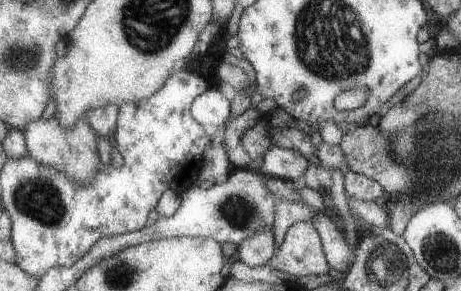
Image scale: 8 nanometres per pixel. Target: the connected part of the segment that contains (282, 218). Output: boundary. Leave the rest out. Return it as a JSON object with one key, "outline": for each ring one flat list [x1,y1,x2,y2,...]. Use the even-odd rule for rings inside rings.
{"outline":[[274,198,274,208,276,208,276,224,274,224,274,242,280,246,286,230,296,224,296,222,312,222,314,218,314,208,310,208,304,202,286,202]]}

